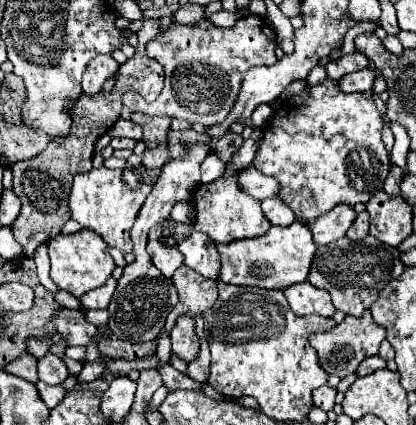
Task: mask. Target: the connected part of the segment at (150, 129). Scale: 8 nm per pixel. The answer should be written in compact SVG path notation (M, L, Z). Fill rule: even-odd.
M131 113L131 119L143 125L143 143L147 147L143 153L143 165L147 169L161 169L169 161L167 131L169 131L171 119L163 115L149 117L143 113Z

